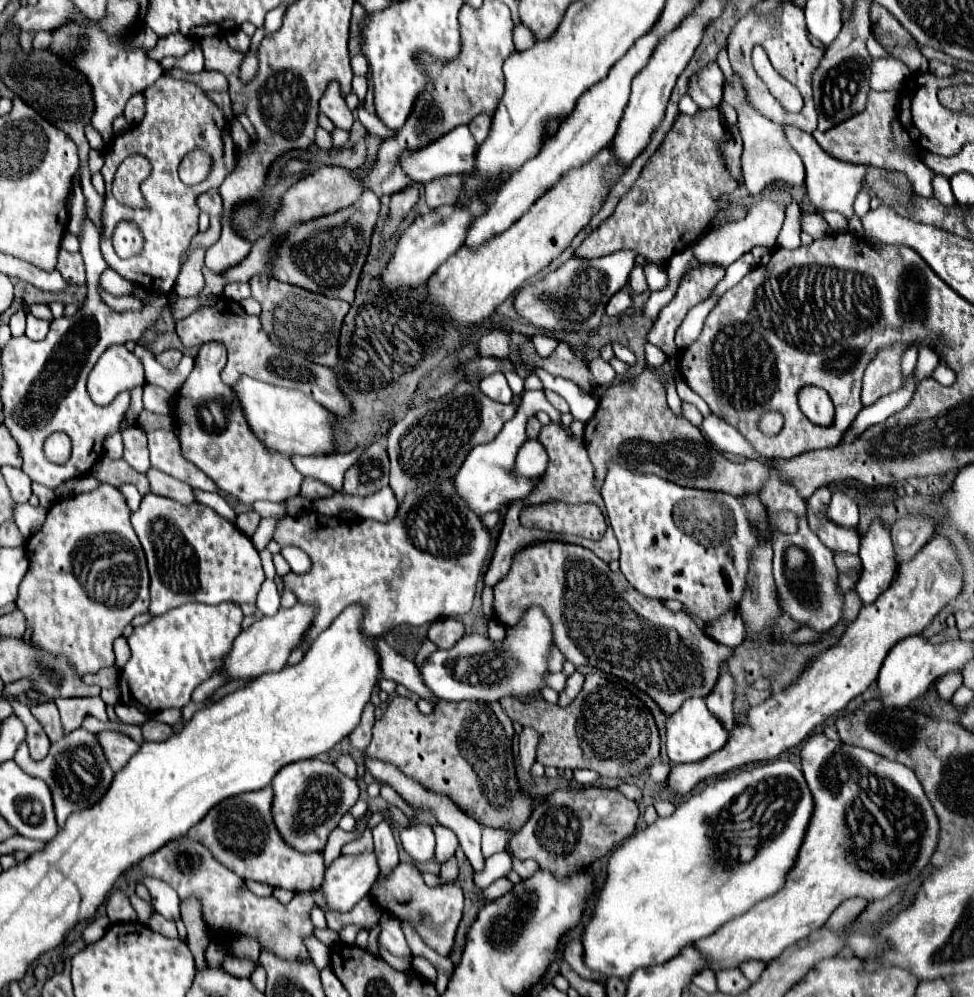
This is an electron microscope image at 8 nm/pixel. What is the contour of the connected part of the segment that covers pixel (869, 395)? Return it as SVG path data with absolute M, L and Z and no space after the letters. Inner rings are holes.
M893 346L881 350L869 364L863 376L863 392L861 400L865 406L877 402L881 396L887 396L895 390L903 388L901 372L899 372L899 360L905 352L905 346Z

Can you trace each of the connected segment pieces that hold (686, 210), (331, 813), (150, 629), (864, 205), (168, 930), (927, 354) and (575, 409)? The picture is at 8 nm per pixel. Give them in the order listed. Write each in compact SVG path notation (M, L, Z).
M717 108L699 110L697 116L679 114L671 132L665 136L661 148L649 158L647 166L643 168L641 176L633 184L633 188L625 196L621 196L615 212L605 222L601 222L601 226L595 228L579 244L579 248L575 250L575 256L589 260L589 258L607 256L609 252L617 252L621 248L633 248L641 256L645 256L649 262L665 266L663 262L667 262L675 252L689 248L697 240L697 236L701 236L703 230L709 226L711 218L719 212L717 200L723 194L731 194L737 188L737 184L733 184L733 180L729 180L729 172L725 172L723 160L717 150L717 146L721 144L723 138L725 138L725 128L719 122Z
M319 758L303 762L299 760L297 764L289 764L289 768L281 768L271 786L275 790L275 824L285 842L299 852L321 852L325 848L329 832L339 824L341 816L347 814L359 798L357 780L347 778L331 762L323 762Z
M223 602L217 606L205 606L203 603L185 604L167 612L165 616L157 616L149 620L145 626L133 630L127 638L131 648L131 660L123 666L119 674L121 686L121 702L124 705L134 706L140 712L159 712L163 708L183 708L191 700L191 692L205 682L211 674L221 668L225 656L231 652L233 640L241 632L243 612L237 604Z
M859 192L859 196L857 196L857 200L855 200L855 214L857 216L863 216L867 210L869 210L869 202L871 202L871 196L869 196L869 192Z
M153 914L151 922L149 922L147 926L149 926L153 932L159 932L161 936L167 936L167 938L179 938L177 928L175 928L175 922L163 918L161 914Z
M919 348L919 358L917 358L917 366L913 370L913 376L915 376L915 382L919 384L921 380L929 378L933 374L933 370L937 368L937 356L931 352L931 348Z
M537 368L533 370L541 380L543 380L543 388L547 390L553 390L557 392L559 396L565 398L565 402L569 404L569 412L575 420L581 420L581 422L587 422L593 414L595 414L595 408L597 408L597 400L593 400L593 394L589 392L583 392L575 382L571 380L565 380L565 378L557 378L557 376L551 376L549 372Z

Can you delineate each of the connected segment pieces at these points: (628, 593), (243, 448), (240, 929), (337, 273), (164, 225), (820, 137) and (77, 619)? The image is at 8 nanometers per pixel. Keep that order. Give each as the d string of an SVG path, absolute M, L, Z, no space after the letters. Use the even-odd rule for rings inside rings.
M535 542L527 548L521 548L513 556L509 572L503 576L501 582L497 582L493 590L495 616L503 626L515 624L525 612L525 606L543 606L545 614L549 614L549 620L553 624L555 644L569 662L573 662L577 668L591 666L621 680L627 680L629 684L641 688L649 698L653 698L667 716L681 708L687 698L709 694L713 690L713 684L717 682L721 664L735 653L734 648L727 648L711 640L687 612L671 612L663 604L663 600L643 596L625 580L625 576L621 576L621 572L611 572L601 558L577 544Z
M207 342L203 352L199 350L199 360L195 360L189 378L179 390L175 418L179 422L183 456L203 470L223 494L235 496L245 506L253 506L257 500L283 502L297 496L303 476L293 468L287 456L267 450L265 444L253 436L233 388L221 382L219 374L225 362L225 346Z
M179 840L177 844L165 844L151 856L141 860L141 866L131 868L131 878L135 882L141 880L143 874L157 876L171 884L179 898L197 896L203 904L203 918L211 930L233 932L239 936L255 936L259 938L261 948L269 948L277 952L281 958L309 958L307 948L303 946L303 936L313 934L313 924L309 920L309 912L315 906L311 894L295 894L295 898L283 906L273 896L259 898L253 892L243 890L243 880L229 872L225 866L217 864L209 850L203 844L193 840Z
M365 186L359 200L349 208L295 224L281 236L269 236L269 232L267 232L253 244L249 256L243 262L239 262L237 266L231 266L223 274L215 274L209 268L205 268L203 270L205 288L201 290L201 294L195 298L175 296L169 302L171 316L173 316L173 320L181 320L181 318L189 316L191 312L201 310L203 306L211 306L223 294L225 284L249 282L249 278L253 274L267 274L269 266L273 270L273 276L281 282L295 284L305 290L329 296L329 298L341 298L351 304L361 268L365 264L365 256L369 252L371 232L377 222L377 216L379 216L379 198L373 194L373 190L369 190Z
M161 76L153 86L145 90L145 98L147 98L145 118L137 126L133 126L127 134L117 136L109 148L105 148L103 178L107 192L105 192L103 216L101 216L105 228L101 234L101 254L107 266L113 268L121 278L139 284L151 294L171 294L181 266L181 256L189 250L191 238L197 234L197 218L199 218L197 196L205 190L219 188L221 182L235 170L237 147L231 137L230 120L223 116L217 104L211 102L197 84ZM195 148L207 150L213 156L215 164L209 180L197 186L185 186L177 176L177 168L183 156ZM131 154L143 154L145 158L149 158L153 166L151 178L147 178L141 186L143 196L147 200L147 208L143 210L135 210L125 204L119 204L111 194L111 182L115 178L113 174L119 168L119 164ZM119 220L135 220L139 228L145 232L145 252L141 252L137 260L117 260L113 246L109 244L109 236L113 234L113 228L117 226Z
M870 91L867 98L867 106L863 112L859 112L857 116L837 124L837 128L831 128L829 132L813 132L813 138L817 140L817 144L831 154L833 158L839 158L843 162L853 162L853 164L871 164L871 166L879 166L879 168L889 168L889 170L899 170L905 172L913 184L915 194L919 196L933 196L931 190L931 178L933 172L919 162L919 158L909 156L907 152L901 152L895 144L893 144L893 132L891 132L891 122L898 115L899 95L894 91Z
M99 484L91 492L59 498L51 506L39 532L35 532L25 544L29 570L19 584L17 608L27 616L27 626L33 630L31 640L53 656L67 656L81 676L87 672L97 672L105 666L113 666L113 640L123 634L125 626L137 614L143 614L149 608L149 574L145 554L129 516L131 510L125 502L125 496L109 484ZM103 558L105 562L109 558L109 564L103 566L99 562Z

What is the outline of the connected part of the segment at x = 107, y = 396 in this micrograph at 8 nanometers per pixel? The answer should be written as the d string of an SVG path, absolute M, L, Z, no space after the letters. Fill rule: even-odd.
M125 346L107 348L87 379L87 392L97 406L107 406L123 390L145 384L143 364Z

